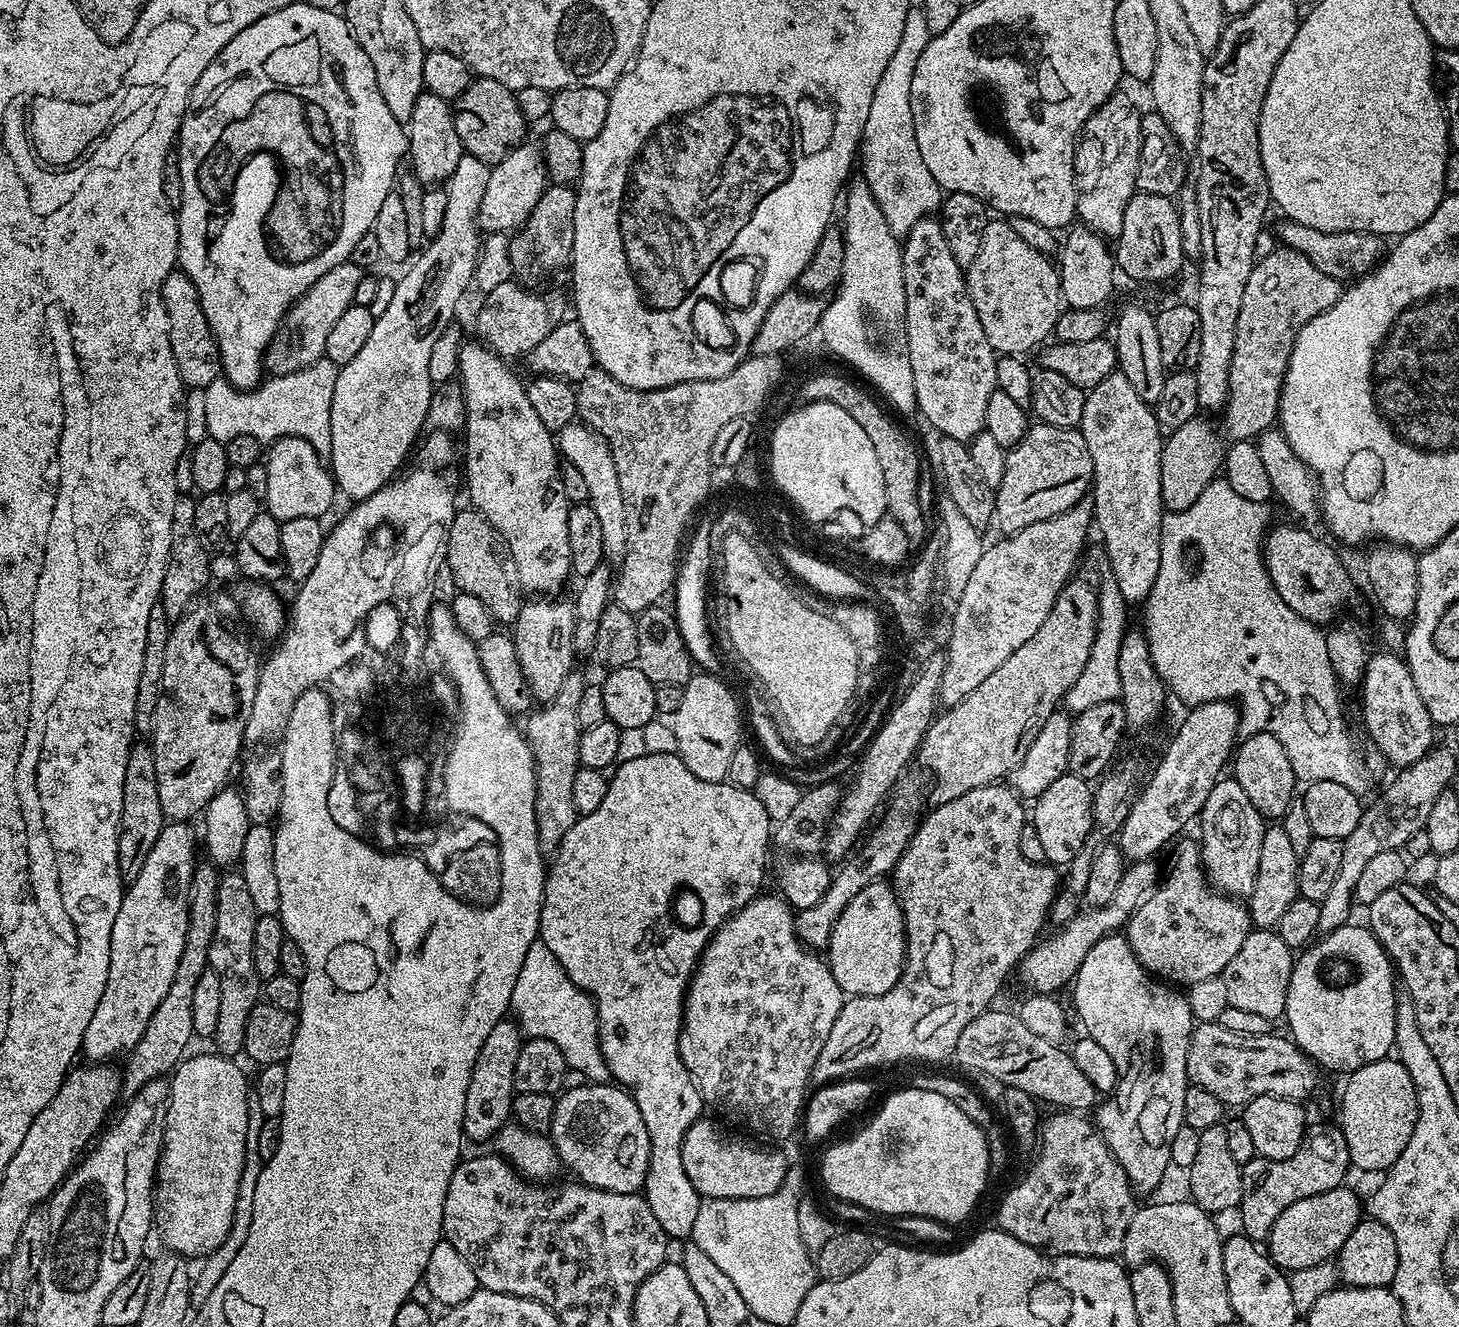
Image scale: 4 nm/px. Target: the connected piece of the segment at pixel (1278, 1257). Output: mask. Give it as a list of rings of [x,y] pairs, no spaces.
[[[1348,1186],[1302,1198],[1302,1202],[1294,1202],[1294,1206],[1286,1206],[1286,1210],[1278,1214],[1278,1222],[1274,1222],[1266,1241],[1266,1251],[1273,1262],[1288,1274],[1306,1270],[1306,1266],[1318,1266],[1318,1262],[1331,1260],[1342,1250],[1342,1242],[1350,1238],[1354,1226],[1358,1226],[1361,1219],[1362,1200]]]

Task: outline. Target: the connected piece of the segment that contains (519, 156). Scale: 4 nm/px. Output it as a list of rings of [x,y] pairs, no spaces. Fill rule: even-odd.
[[[517,145],[502,162],[489,169],[486,194],[483,195],[477,216],[477,227],[483,233],[513,231],[521,227],[547,188],[548,175],[543,155],[537,147],[526,145]]]

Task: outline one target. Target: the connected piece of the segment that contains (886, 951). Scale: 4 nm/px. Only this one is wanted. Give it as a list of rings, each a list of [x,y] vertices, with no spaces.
[[[879,879],[858,890],[838,914],[826,949],[829,970],[845,997],[886,994],[898,982],[904,969],[906,937],[904,915],[891,883]]]

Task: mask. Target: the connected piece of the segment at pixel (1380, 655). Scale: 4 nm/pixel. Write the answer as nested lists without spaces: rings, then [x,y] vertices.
[[[1387,650],[1379,651],[1369,655],[1364,678],[1358,688],[1364,699],[1364,728],[1369,738],[1376,743],[1377,750],[1390,763],[1396,764],[1397,769],[1401,769],[1407,764],[1418,762],[1418,758],[1434,747],[1434,725],[1426,705],[1418,695],[1418,686],[1414,686],[1407,660]]]

